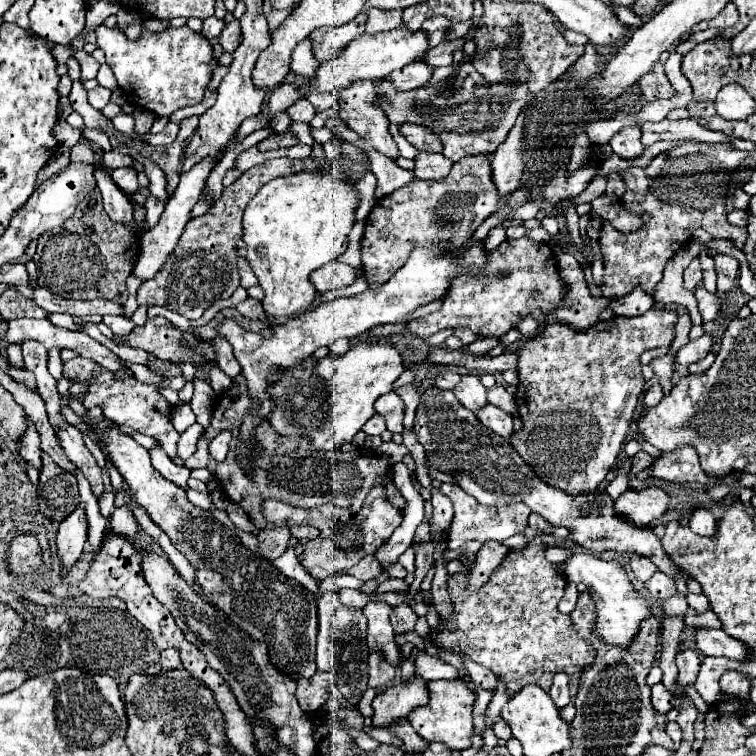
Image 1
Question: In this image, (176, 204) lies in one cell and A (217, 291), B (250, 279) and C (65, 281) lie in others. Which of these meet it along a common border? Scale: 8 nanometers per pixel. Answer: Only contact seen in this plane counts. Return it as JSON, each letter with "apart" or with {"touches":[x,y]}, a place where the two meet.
{"A":{"touches":[171,253]},"B":"apart","C":{"touches":[139,253]}}

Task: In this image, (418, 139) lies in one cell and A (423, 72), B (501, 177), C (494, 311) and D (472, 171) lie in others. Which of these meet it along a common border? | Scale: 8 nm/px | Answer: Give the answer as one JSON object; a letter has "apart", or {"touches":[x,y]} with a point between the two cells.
{"A":"apart","B":"apart","C":"apart","D":"apart"}

